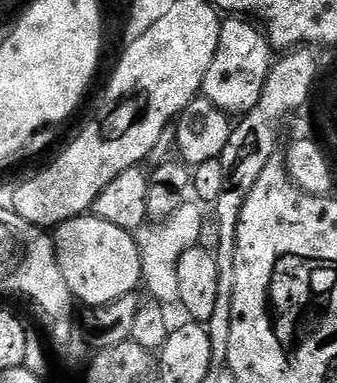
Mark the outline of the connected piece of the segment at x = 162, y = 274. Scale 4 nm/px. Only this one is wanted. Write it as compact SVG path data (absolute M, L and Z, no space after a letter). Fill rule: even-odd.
M184 202L181 207L166 219L149 222L134 234L138 254L142 262L142 284L153 301L179 301L178 294L178 262L186 250L197 247L201 243L200 235L204 232L204 216L201 205L196 202Z

